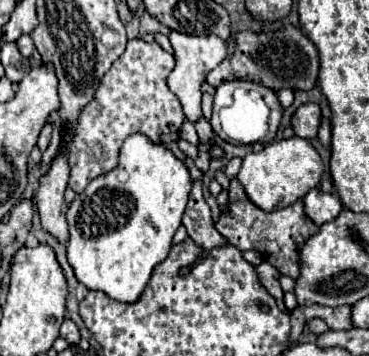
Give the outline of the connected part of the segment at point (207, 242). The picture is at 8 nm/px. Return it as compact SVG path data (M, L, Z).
M193 182L193 190L189 194L189 202L183 214L183 226L187 228L189 238L205 250L227 244L227 240L213 226L211 210L203 198L201 182Z

